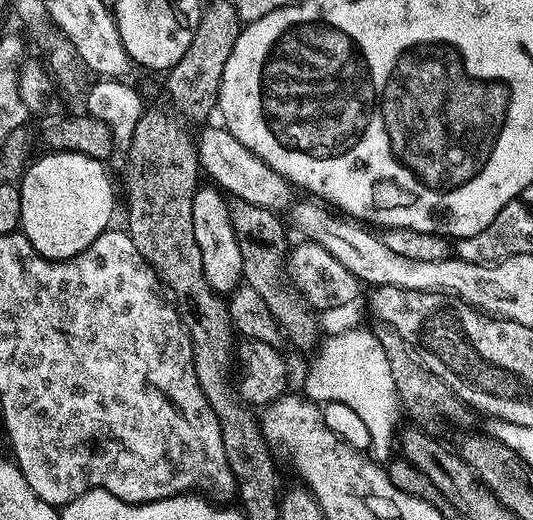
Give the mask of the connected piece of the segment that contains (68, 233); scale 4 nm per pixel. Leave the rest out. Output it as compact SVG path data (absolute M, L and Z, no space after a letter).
M48 152L26 168L19 182L20 230L41 257L64 261L83 252L112 224L115 193L102 161L82 153Z

